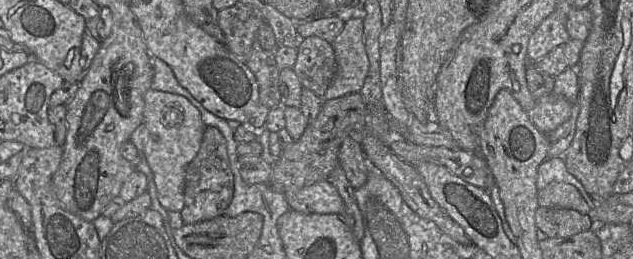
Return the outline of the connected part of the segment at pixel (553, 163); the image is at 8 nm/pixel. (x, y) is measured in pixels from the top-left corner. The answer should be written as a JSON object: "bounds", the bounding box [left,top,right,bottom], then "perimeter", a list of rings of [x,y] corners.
{"bounds":[536,157,595,210],"perimeter":[[[561,157],[547,158],[538,166],[536,178],[536,188],[538,191],[552,181],[562,181],[572,184],[586,200],[590,210],[595,207],[591,195],[585,190],[582,183],[568,172],[565,161]]]}

